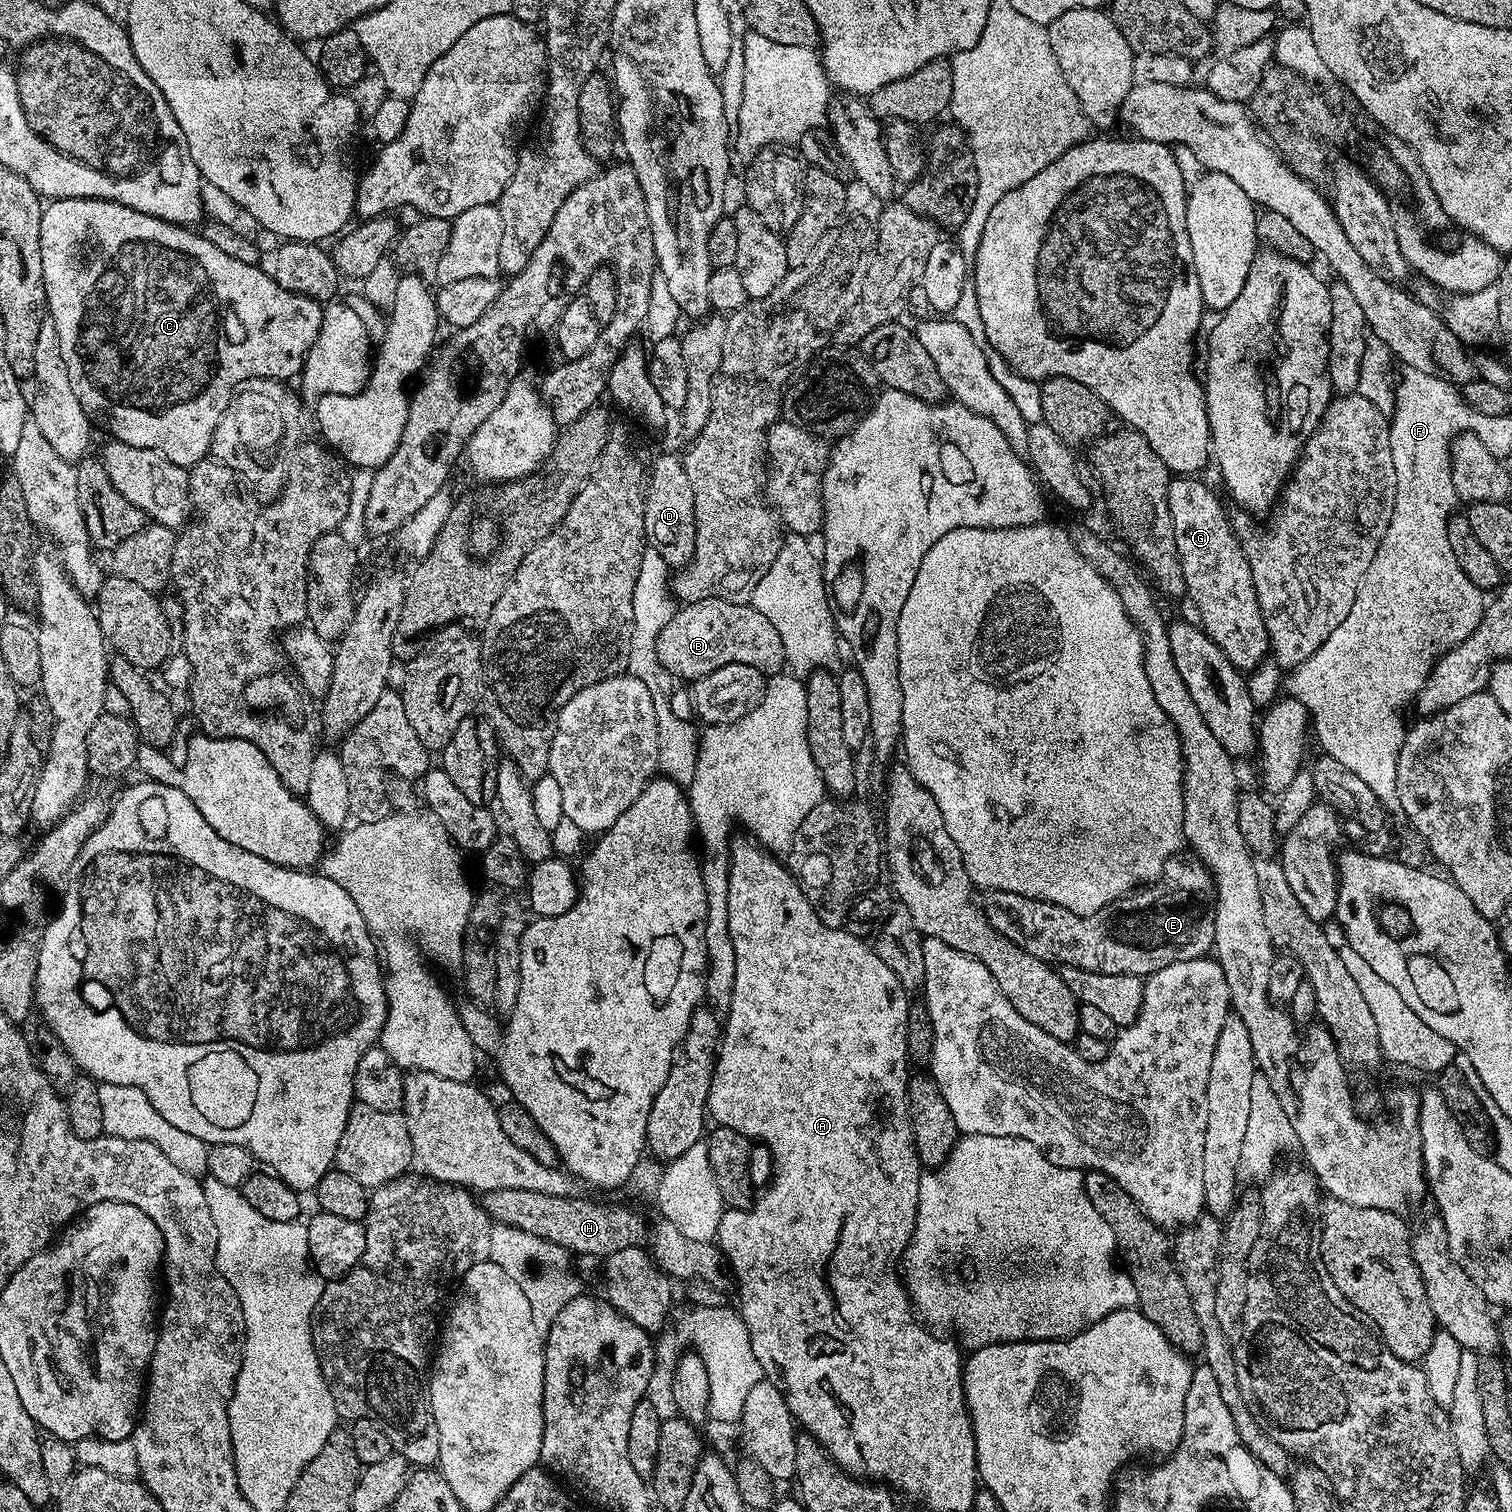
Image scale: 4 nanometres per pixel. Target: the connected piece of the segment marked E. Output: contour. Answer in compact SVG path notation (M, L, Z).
M1172 860L1168 876L1156 888L1097 912L1071 912L1045 900L997 888L985 891L983 896L982 907L990 926L1026 954L1053 966L1147 978L1176 960L1207 957L1214 948L1214 885L1200 860Z

